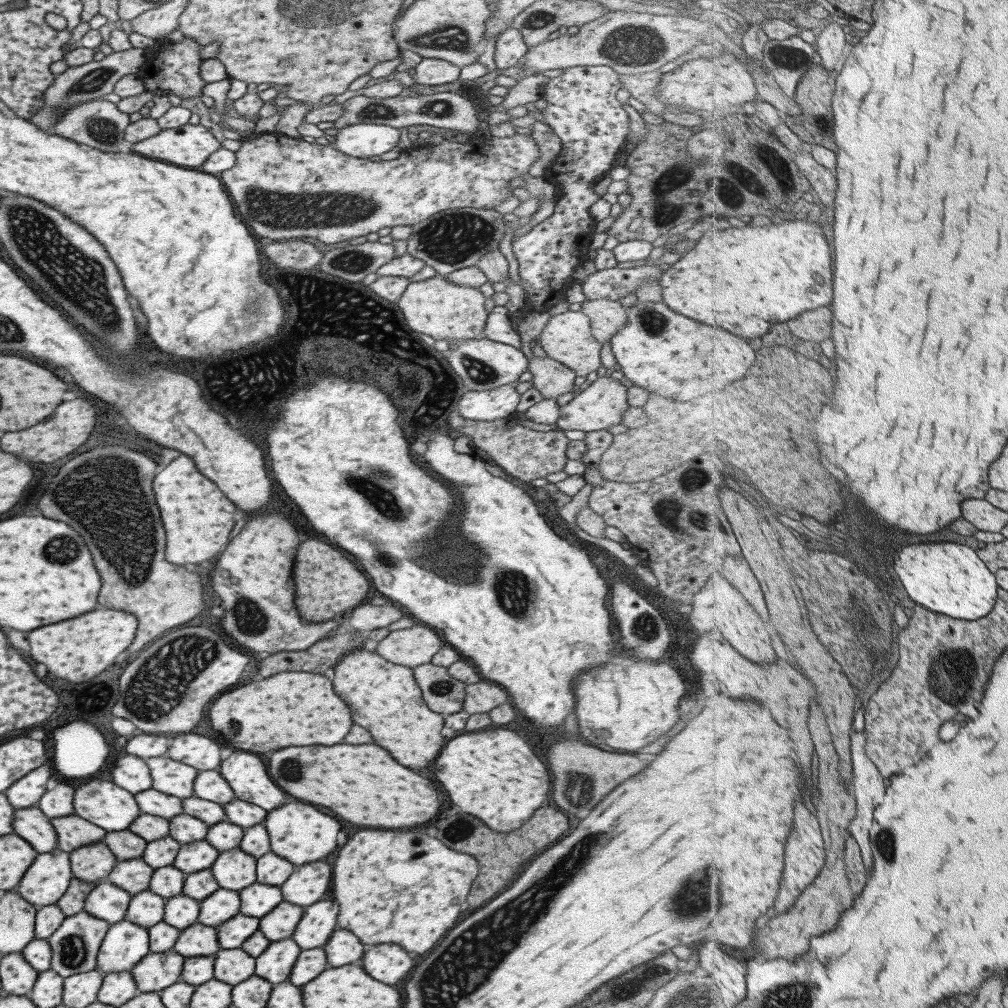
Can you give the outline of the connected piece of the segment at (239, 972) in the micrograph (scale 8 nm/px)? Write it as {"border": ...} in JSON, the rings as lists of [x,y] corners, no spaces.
{"border":[[[242,948],[220,949],[215,955],[214,979],[234,987],[255,974],[255,959]]]}

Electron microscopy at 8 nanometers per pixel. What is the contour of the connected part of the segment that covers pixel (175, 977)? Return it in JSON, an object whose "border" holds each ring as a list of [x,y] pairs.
{"border":[[[173,950],[149,952],[138,962],[131,974],[138,993],[156,993],[181,979],[185,958]]]}

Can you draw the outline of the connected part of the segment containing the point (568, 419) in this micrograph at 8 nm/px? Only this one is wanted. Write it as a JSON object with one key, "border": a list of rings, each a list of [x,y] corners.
{"border":[[[610,376],[598,377],[582,393],[576,395],[570,402],[560,406],[557,425],[560,430],[582,430],[592,432],[606,430],[610,426],[620,424],[624,413],[629,409],[627,403],[627,387]]]}

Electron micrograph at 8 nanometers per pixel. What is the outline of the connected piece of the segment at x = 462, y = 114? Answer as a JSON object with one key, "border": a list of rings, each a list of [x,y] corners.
{"border":[[[449,90],[431,95],[420,94],[408,97],[398,95],[392,98],[368,98],[356,95],[342,103],[341,108],[343,108],[341,117],[334,121],[334,127],[339,130],[350,124],[385,124],[392,128],[428,124],[444,128],[444,130],[452,130],[458,138],[479,134],[478,115],[476,115],[476,108],[474,108],[472,101],[468,97]]]}

